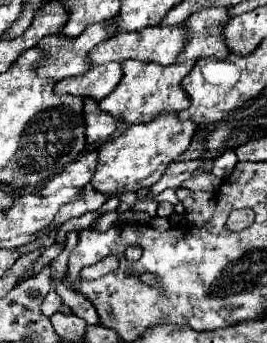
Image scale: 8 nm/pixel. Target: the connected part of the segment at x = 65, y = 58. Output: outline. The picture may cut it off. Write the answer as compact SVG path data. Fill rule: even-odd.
M115 20L101 22L89 26L83 34L75 38L67 38L61 34L53 34L47 38L41 38L41 48L47 52L45 62L39 66L41 78L69 78L77 74L85 74L89 64L89 52L105 38L111 38L117 32Z

